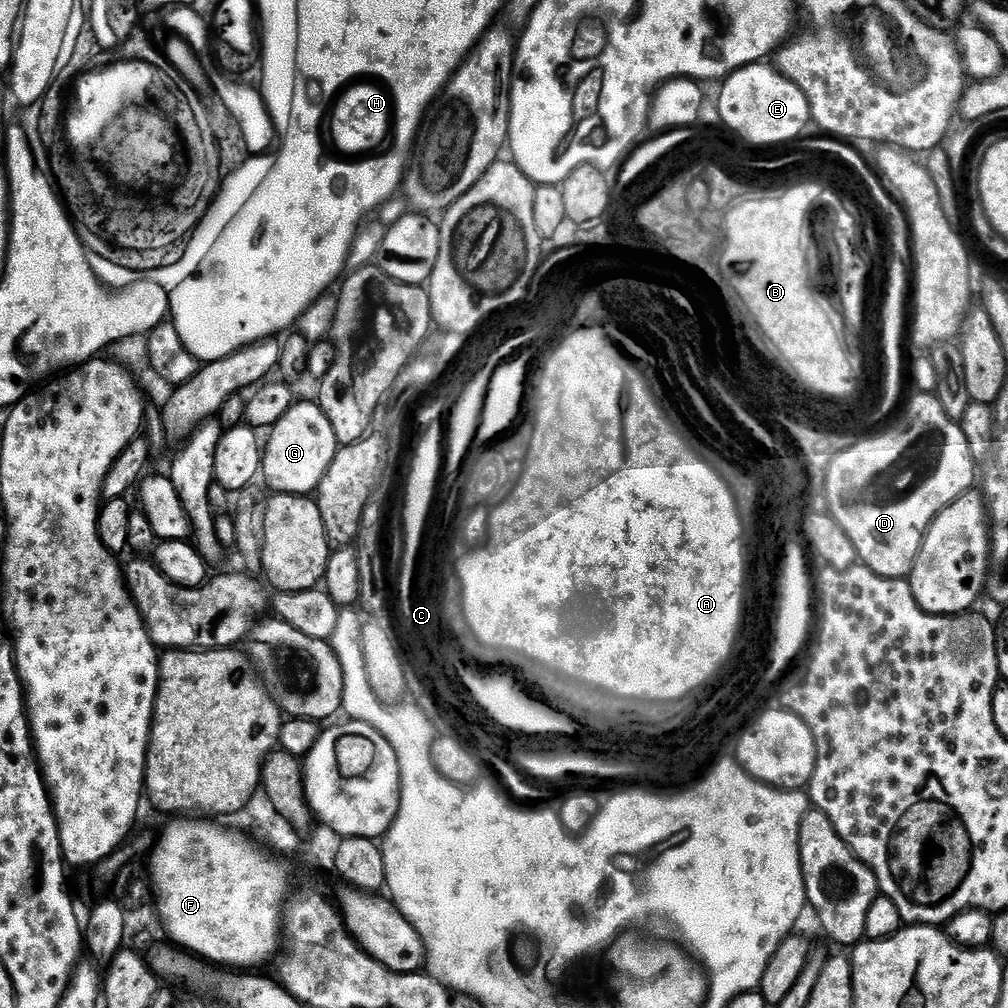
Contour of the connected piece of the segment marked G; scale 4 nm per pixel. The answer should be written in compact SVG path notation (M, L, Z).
M296 402L270 428L262 448L262 480L272 487L273 493L302 496L317 491L338 449L338 429L330 424L328 417L329 413L316 404Z

